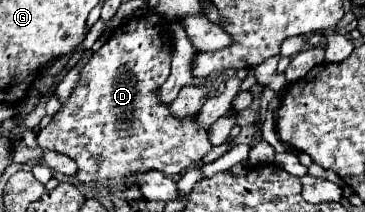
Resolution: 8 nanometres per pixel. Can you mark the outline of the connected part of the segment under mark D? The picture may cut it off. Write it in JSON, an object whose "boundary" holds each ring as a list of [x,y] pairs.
{"boundary":[[[157,17],[155,27],[138,25],[133,18],[120,29],[113,31],[103,47],[99,47],[89,63],[81,69],[79,81],[67,99],[67,103],[53,115],[51,123],[43,131],[43,139],[37,139],[41,149],[55,149],[71,157],[77,165],[77,179],[83,183],[103,183],[103,185],[123,185],[125,177],[141,171],[161,171],[165,175],[175,175],[181,169],[201,161],[203,155],[211,151],[207,131],[199,125],[197,117],[177,119],[171,115],[169,107],[159,99],[159,87],[169,77],[169,33],[161,29],[161,19]]]}

